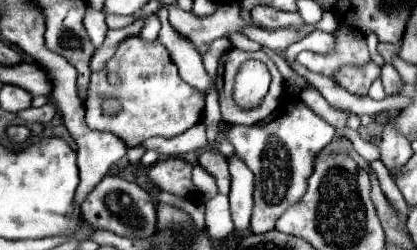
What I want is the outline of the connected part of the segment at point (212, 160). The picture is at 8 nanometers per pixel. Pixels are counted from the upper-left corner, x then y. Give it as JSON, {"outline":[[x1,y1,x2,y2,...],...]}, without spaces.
{"outline":[[208,150,208,152,202,152,202,154,198,156,198,164,204,166,204,168,216,178,218,192,220,192,220,194,228,194,228,190,230,190,228,158,222,156,222,154,216,152,216,150]]}

